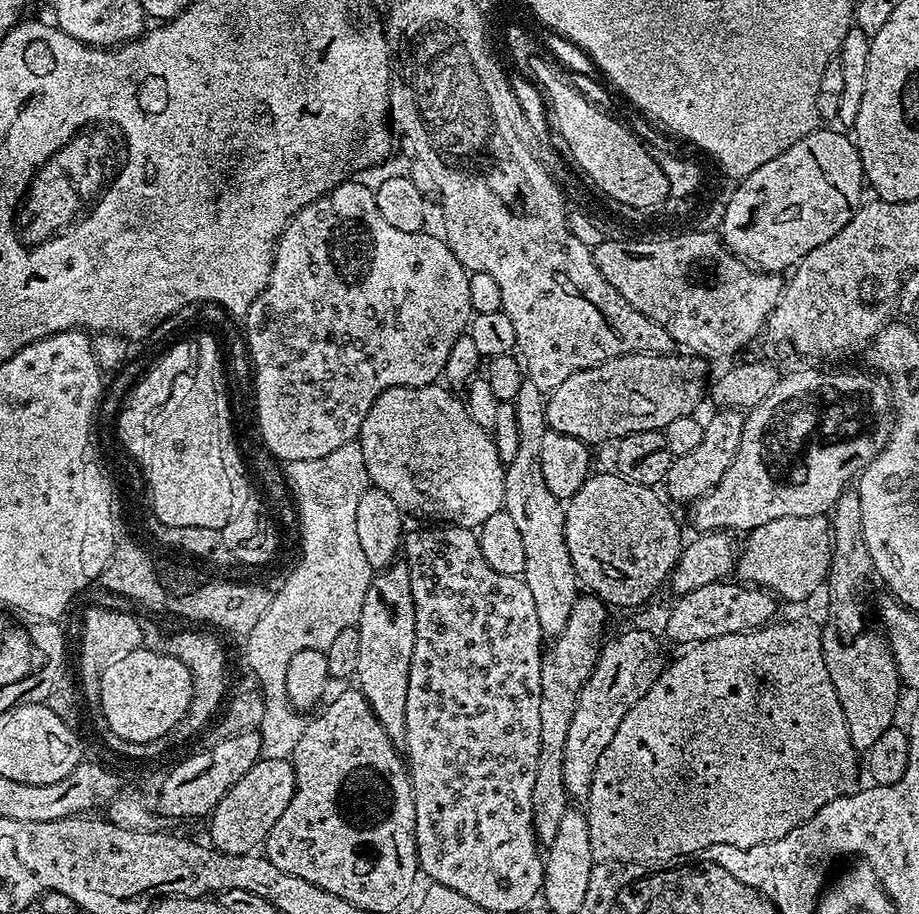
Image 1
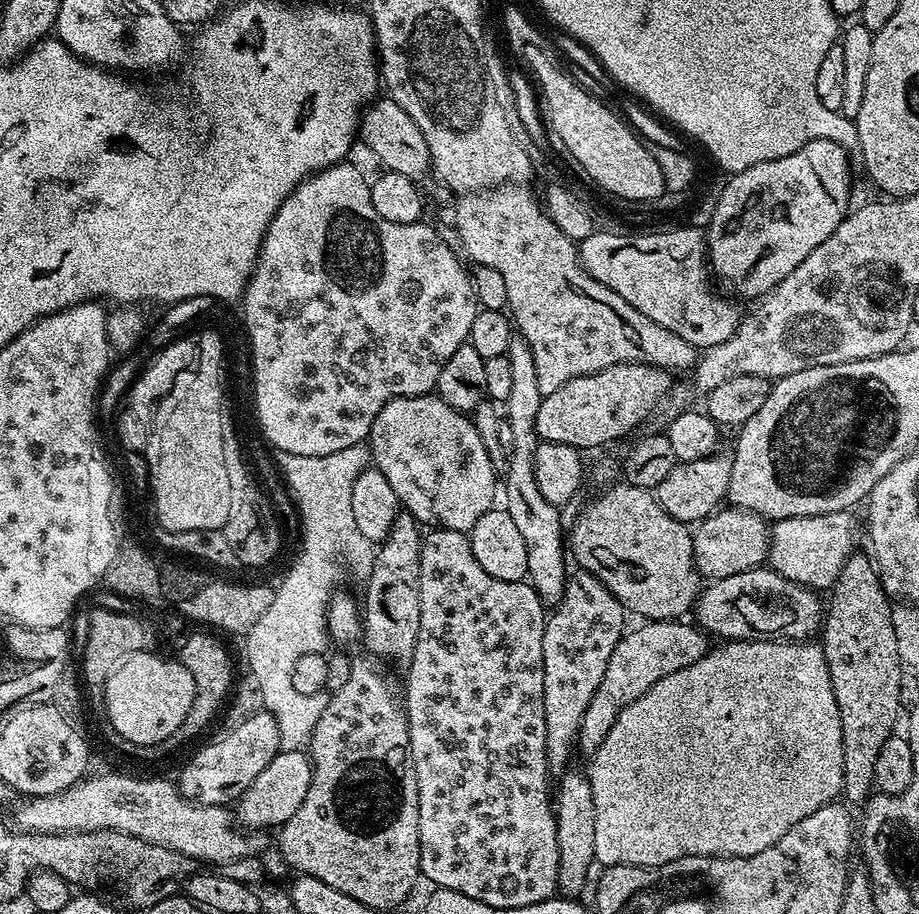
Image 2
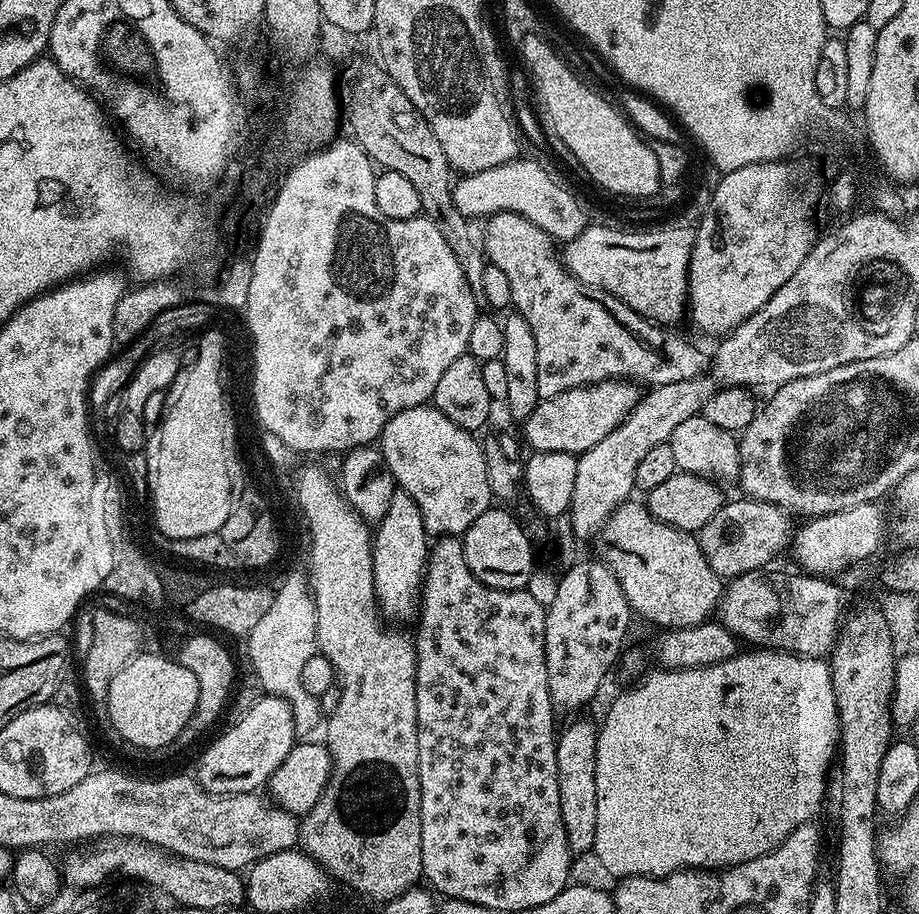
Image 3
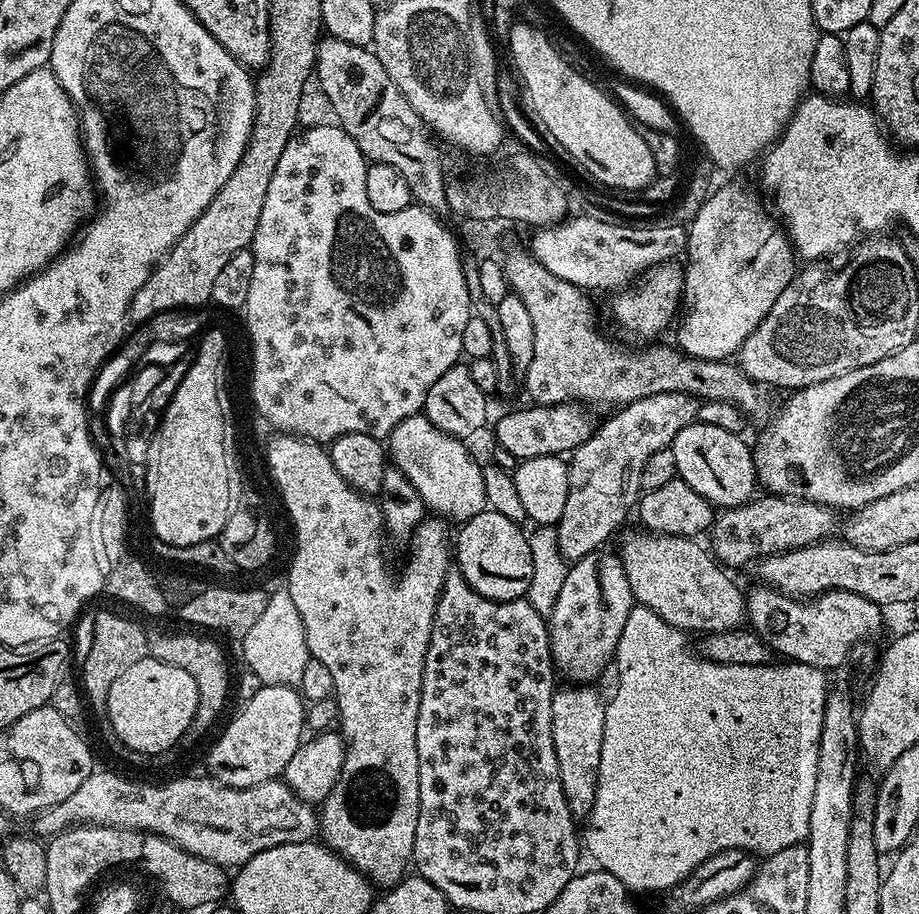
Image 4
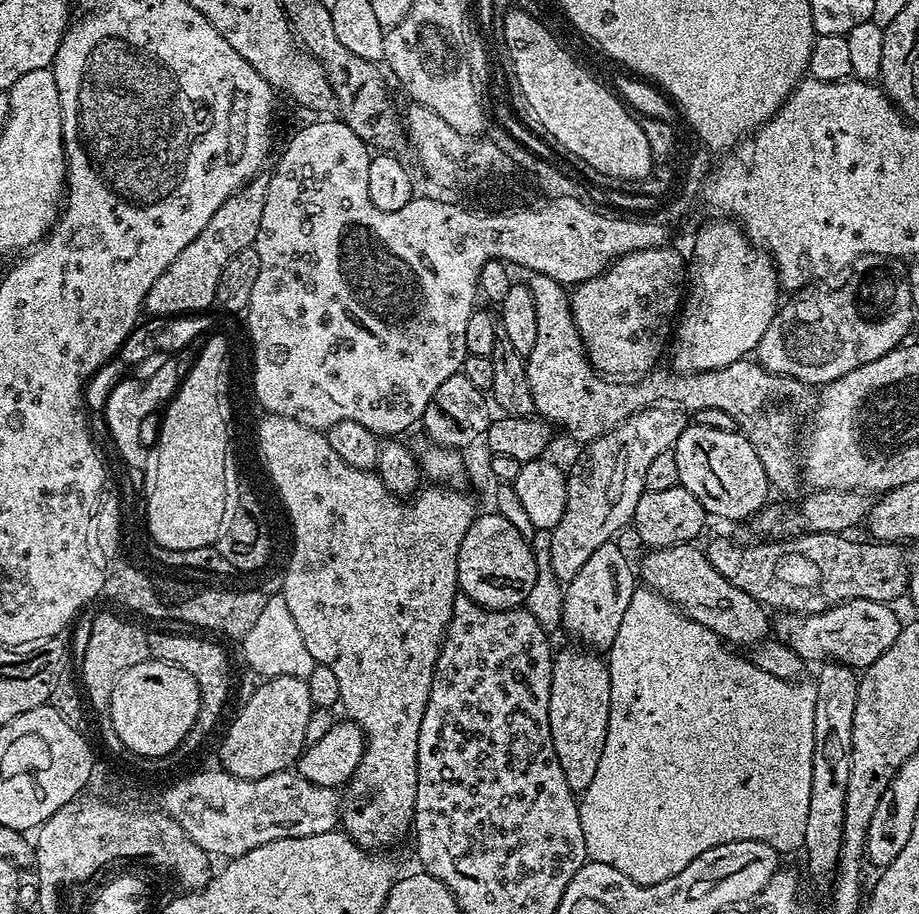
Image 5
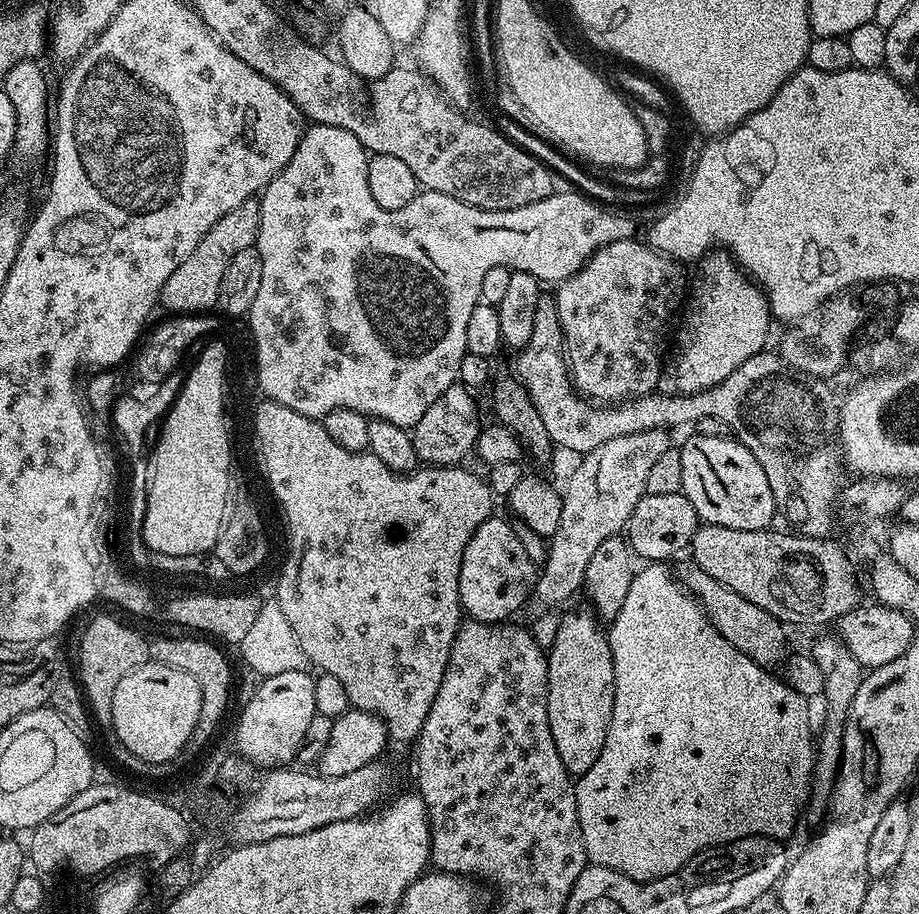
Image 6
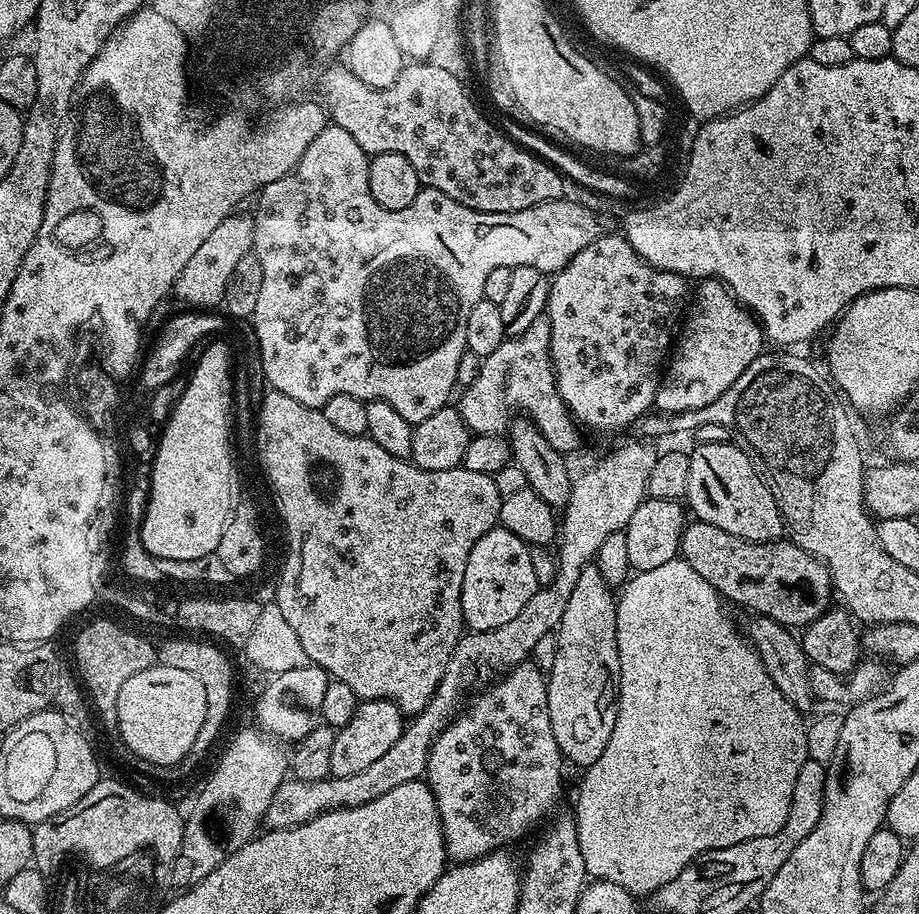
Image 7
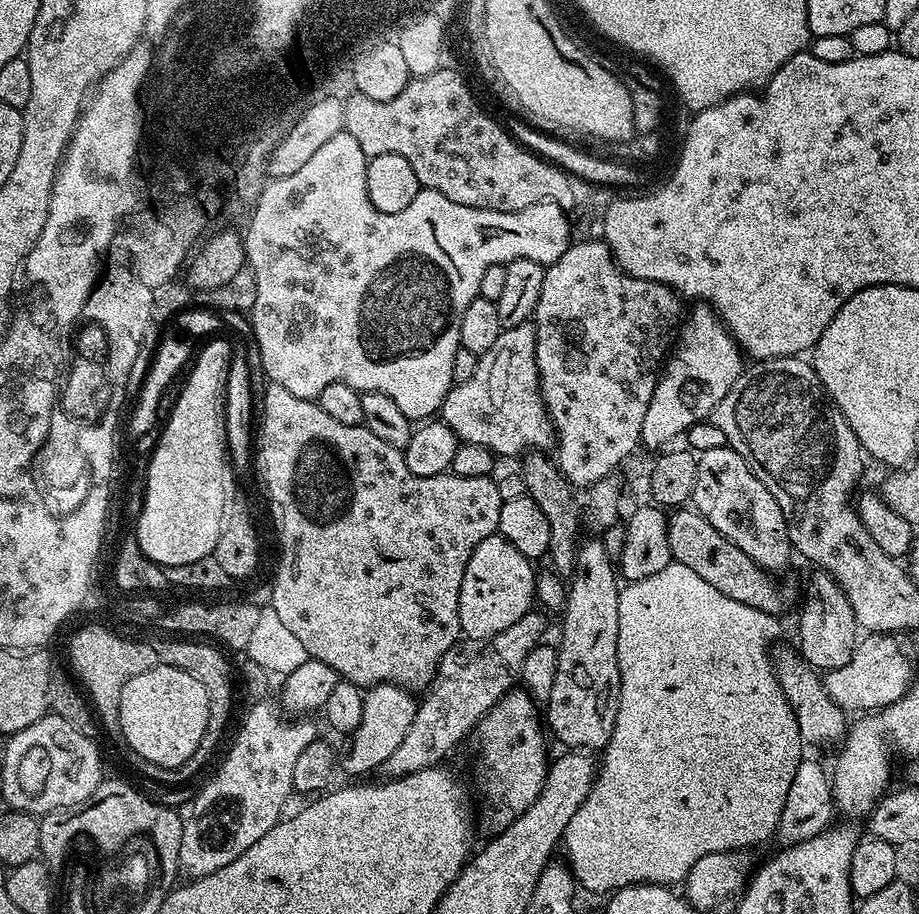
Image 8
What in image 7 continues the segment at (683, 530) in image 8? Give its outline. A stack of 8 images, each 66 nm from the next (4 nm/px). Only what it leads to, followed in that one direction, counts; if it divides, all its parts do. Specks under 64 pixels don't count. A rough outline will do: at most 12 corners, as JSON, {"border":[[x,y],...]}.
{"border":[[693,519],[679,555],[729,605],[793,630],[834,600],[824,563]]}

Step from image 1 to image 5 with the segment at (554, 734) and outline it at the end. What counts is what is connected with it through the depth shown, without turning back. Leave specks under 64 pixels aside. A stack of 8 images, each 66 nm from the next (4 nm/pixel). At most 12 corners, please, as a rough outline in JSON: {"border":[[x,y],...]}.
{"border":[[616,545],[598,546],[564,591],[563,631],[606,650],[638,587]]}

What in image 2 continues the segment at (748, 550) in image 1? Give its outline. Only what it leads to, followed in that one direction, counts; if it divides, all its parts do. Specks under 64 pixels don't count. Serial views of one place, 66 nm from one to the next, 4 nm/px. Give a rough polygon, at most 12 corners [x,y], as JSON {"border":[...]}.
{"border":[[845,510],[775,521],[767,563],[831,589],[857,547]]}

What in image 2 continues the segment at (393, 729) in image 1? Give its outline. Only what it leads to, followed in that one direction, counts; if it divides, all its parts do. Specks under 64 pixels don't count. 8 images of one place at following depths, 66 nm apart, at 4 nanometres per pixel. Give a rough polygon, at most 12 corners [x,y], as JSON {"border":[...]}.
{"border":[[401,510],[379,541],[362,644],[407,662],[418,638],[419,520]]}

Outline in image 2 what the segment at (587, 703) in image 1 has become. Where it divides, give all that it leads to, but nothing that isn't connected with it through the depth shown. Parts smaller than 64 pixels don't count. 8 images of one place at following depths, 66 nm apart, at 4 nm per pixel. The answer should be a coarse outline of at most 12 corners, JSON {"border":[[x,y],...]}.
{"border":[[695,623],[625,631],[586,706],[588,758],[630,702],[708,653]]}

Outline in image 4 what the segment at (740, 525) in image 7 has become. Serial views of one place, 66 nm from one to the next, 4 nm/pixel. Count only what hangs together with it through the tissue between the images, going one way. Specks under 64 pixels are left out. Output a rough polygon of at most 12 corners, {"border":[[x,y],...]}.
{"border":[[699,422],[670,445],[677,477],[717,509],[758,481],[743,435]]}

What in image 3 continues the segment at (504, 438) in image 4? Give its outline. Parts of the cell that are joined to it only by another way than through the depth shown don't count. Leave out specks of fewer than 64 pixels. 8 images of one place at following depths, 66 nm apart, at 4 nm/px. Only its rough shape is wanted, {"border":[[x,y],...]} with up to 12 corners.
{"border":[[604,380],[541,400],[522,421],[532,452],[579,454],[642,392]]}

